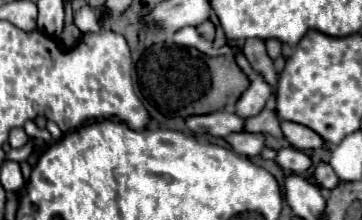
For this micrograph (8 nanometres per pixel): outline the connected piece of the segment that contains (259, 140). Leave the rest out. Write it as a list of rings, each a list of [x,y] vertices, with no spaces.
[[[232,133],[226,137],[226,141],[232,145],[232,149],[240,155],[260,155],[262,149],[266,147],[266,137],[262,133]]]

